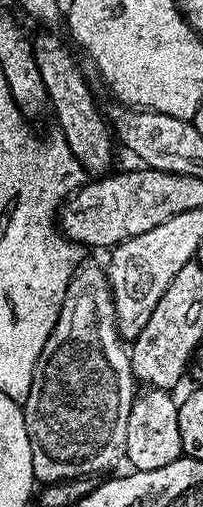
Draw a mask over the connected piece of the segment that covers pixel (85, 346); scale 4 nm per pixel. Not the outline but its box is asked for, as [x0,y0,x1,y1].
[22,263,138,484]

